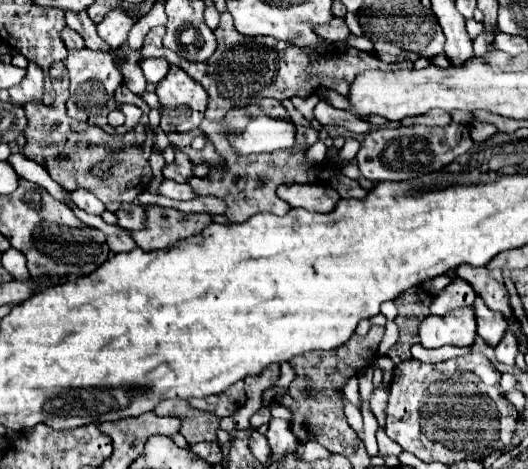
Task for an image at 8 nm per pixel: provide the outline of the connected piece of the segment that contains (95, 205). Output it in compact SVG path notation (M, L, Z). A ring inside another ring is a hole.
M74 190L70 198L76 202L78 208L82 208L88 214L102 214L106 210L106 206L98 198L94 198L94 194L90 194L88 190Z

